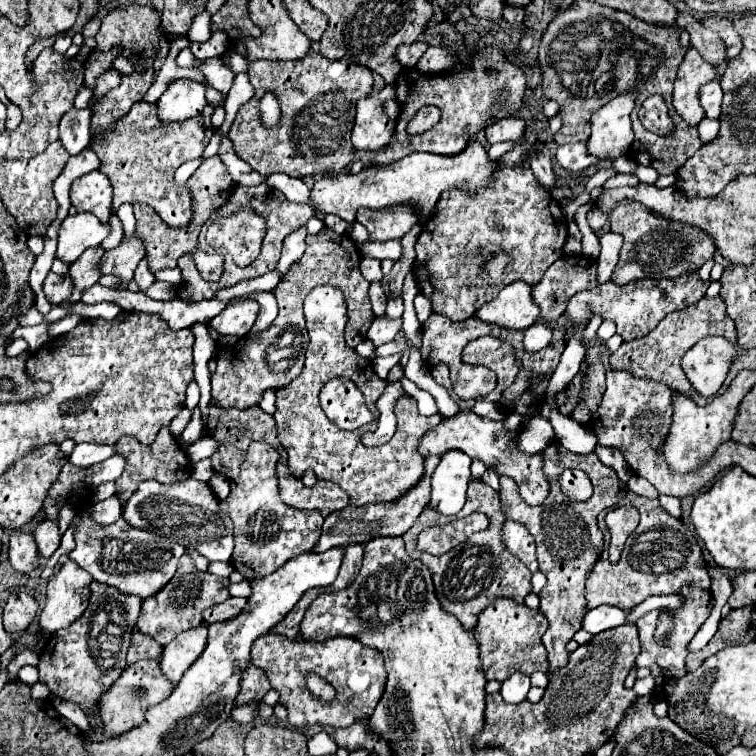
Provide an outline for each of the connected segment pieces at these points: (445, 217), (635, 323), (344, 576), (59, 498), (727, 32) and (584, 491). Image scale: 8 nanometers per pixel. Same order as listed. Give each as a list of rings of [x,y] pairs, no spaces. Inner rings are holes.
[[[507,166],[499,172],[499,184],[487,188],[479,200],[467,200],[467,196],[455,192],[455,188],[440,195],[435,216],[425,222],[415,244],[417,258],[413,274],[421,294],[431,300],[433,312],[451,320],[467,320],[479,306],[495,298],[505,284],[523,280],[529,286],[535,286],[543,278],[545,270],[563,256],[565,240],[567,222],[561,206],[543,188],[539,188],[529,168]],[[501,274],[503,278],[499,284],[489,284],[489,276],[491,282],[497,282]]]
[[[683,274],[675,280],[633,280],[629,284],[615,284],[615,282],[607,282],[601,284],[595,292],[587,290],[587,292],[579,292],[575,294],[565,310],[565,320],[571,324],[573,330],[581,328],[583,324],[587,324],[595,314],[607,320],[613,320],[617,324],[617,334],[629,342],[633,338],[641,338],[647,336],[653,328],[657,328],[657,324],[675,310],[683,310],[695,302],[699,302],[705,296],[709,282],[701,282],[697,274]]]
[[[351,544],[351,546],[345,546],[345,556],[343,556],[343,564],[341,564],[341,570],[339,570],[339,576],[337,580],[325,588],[327,592],[339,592],[343,588],[347,588],[359,574],[359,568],[361,568],[361,558],[363,558],[363,546],[361,544]]]
[[[65,462],[59,478],[55,480],[55,484],[49,490],[49,496],[45,498],[43,504],[43,512],[47,516],[47,520],[57,522],[59,520],[59,510],[65,504],[71,504],[73,510],[81,512],[83,508],[89,508],[93,504],[93,488],[85,484],[85,476],[87,476],[89,468],[81,468],[81,466],[73,466],[71,462]]]
[[[725,16],[719,18],[719,36],[721,36],[721,40],[723,40],[725,46],[727,46],[727,56],[729,56],[729,58],[733,58],[733,56],[737,56],[737,54],[741,52],[741,38],[739,38],[739,34],[733,30],[731,20],[725,18]]]
[[[567,469],[559,476],[559,488],[569,500],[589,500],[593,492],[593,484],[589,476],[579,469]]]

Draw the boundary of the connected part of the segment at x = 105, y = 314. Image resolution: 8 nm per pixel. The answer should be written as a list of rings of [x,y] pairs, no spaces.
[[[77,302],[67,307],[67,310],[73,314],[79,314],[86,318],[105,318],[105,320],[113,320],[115,316],[119,316],[123,310],[110,302],[97,303],[94,305],[86,305],[83,302]]]

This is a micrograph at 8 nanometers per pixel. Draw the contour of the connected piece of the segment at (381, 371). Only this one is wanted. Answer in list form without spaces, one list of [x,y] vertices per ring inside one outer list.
[[[387,356],[387,358],[375,358],[373,360],[373,366],[375,366],[375,374],[379,376],[379,378],[387,378],[387,374],[389,374],[389,370],[399,362],[399,358],[401,356]]]

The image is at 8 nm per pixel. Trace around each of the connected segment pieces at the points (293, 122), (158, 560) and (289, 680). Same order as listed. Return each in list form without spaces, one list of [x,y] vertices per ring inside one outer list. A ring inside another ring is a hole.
[[[311,50],[295,62],[255,60],[249,64],[249,78],[255,96],[245,102],[229,130],[229,138],[239,158],[249,162],[260,174],[289,174],[293,177],[341,172],[353,162],[351,128],[355,120],[355,104],[373,90],[373,74],[367,66],[349,60],[327,60]],[[265,90],[273,90],[281,102],[279,130],[263,130],[259,122],[259,98]]]
[[[89,510],[81,512],[81,526],[75,532],[77,546],[69,553],[69,558],[75,561],[83,570],[87,570],[97,582],[119,588],[119,592],[131,592],[141,596],[153,596],[171,580],[177,568],[177,560],[181,556],[181,548],[177,548],[175,540],[155,538],[155,534],[129,526],[123,518],[115,524],[101,526],[89,520]],[[115,540],[115,552],[113,552]]]
[[[267,634],[255,640],[251,648],[251,662],[267,674],[271,686],[279,692],[279,704],[287,708],[289,726],[299,730],[315,724],[347,728],[371,716],[377,702],[381,700],[387,680],[381,652],[359,644],[359,640],[355,638],[329,638],[325,642],[307,642],[307,640],[293,642],[279,634]],[[305,672],[317,672],[337,690],[335,704],[331,706],[319,704],[307,692],[303,680]]]

